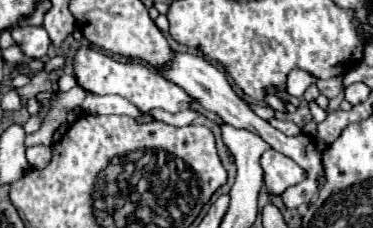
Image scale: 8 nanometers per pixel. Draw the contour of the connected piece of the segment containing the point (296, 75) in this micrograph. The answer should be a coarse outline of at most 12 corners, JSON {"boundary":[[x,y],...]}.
{"boundary":[[304,70],[288,74],[288,92],[300,98],[316,82]]}

